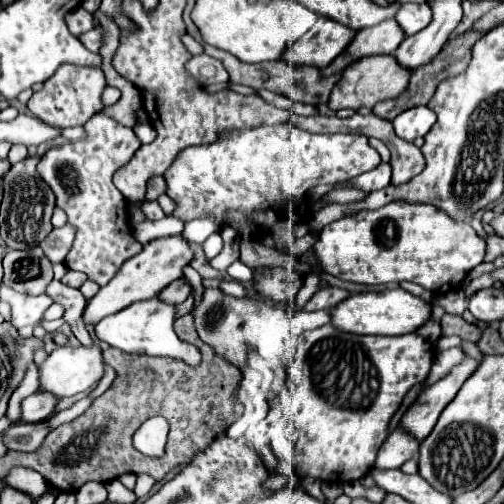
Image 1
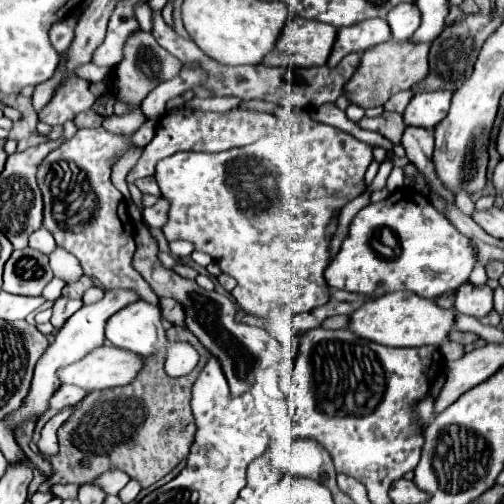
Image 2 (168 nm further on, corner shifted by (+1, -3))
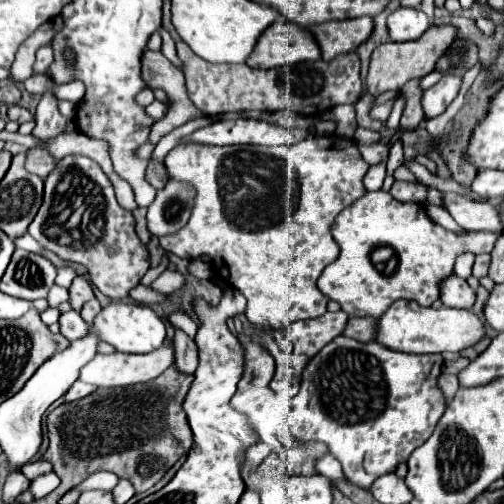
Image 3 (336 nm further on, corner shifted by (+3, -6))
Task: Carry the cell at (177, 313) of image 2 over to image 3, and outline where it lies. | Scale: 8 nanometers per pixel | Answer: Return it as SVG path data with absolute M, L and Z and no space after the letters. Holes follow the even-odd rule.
M176 329L174 351L176 351L176 367L178 367L178 371L182 371L182 373L194 373L196 367L198 367L196 343L182 329Z

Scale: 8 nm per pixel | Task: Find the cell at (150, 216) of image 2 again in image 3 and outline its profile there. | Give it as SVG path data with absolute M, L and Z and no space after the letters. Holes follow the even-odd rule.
M168 181L148 209L148 231L156 237L162 237L184 227L190 217L192 201L194 189L190 185Z

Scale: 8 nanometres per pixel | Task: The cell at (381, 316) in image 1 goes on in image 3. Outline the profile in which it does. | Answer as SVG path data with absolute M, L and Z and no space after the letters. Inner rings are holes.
M398 299L376 319L376 337L374 339L378 343L386 345L392 351L402 351L402 353L444 353L444 351L462 351L464 349L462 355L474 359L490 343L490 339L484 337L484 335L486 335L484 319L476 317L472 311L450 309L450 307L432 309L432 307L420 307L416 301Z

